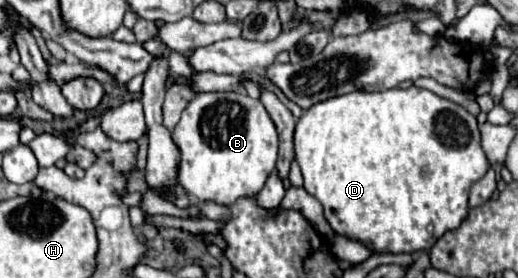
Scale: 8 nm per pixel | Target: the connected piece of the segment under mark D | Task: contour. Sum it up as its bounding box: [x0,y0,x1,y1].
[295,87,489,253]

